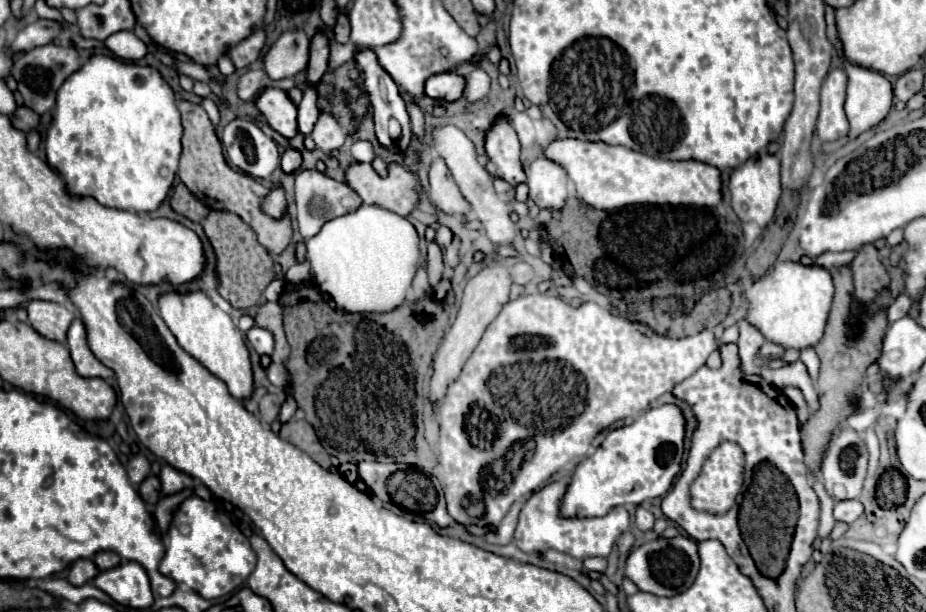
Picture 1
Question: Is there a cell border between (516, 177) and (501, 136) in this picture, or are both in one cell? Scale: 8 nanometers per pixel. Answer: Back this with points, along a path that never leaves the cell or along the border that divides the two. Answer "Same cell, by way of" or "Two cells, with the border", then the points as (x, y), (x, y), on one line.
Same cell, by way of (518, 176)

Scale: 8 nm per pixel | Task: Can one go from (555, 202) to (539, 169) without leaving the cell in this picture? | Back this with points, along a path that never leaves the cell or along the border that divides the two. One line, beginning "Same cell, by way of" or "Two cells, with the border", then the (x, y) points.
Same cell, by way of (551, 199)

